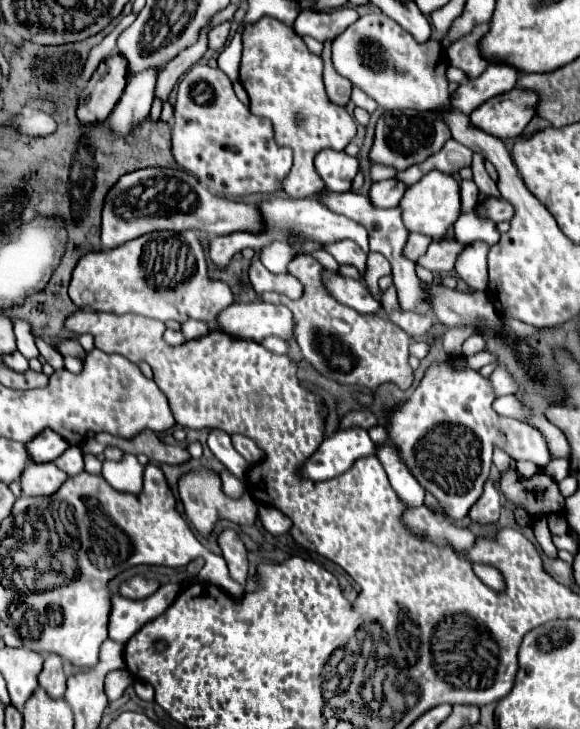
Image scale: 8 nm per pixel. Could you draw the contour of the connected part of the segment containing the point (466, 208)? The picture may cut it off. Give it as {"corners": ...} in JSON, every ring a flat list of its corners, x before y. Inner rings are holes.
{"corners":[[462,179,460,183,461,214,468,213,475,206,479,191,473,179]]}

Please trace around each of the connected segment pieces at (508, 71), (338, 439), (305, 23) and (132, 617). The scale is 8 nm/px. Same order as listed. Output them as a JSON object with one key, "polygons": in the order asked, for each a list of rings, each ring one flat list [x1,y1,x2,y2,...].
{"polygons":[[[491,63,483,75,477,79,465,79,459,85,459,89,453,93,453,105,461,107,465,113,471,113,487,99,513,89,519,75,521,73,509,63]],[[339,429,331,433,311,455,311,459,301,469,301,475,313,481,327,481,345,473,353,461,367,455,375,455,375,445,365,429]],[[303,7,295,21,295,31,301,37,309,35,325,43,325,41,333,41,337,35,341,35,341,31,345,31,357,19,359,19,359,13,351,7,333,9,333,11,315,11,315,9]],[[167,583,157,593,143,601,131,601,119,593,111,595,109,615,109,637,119,643,127,643,147,621,161,615,179,595,181,585]]]}

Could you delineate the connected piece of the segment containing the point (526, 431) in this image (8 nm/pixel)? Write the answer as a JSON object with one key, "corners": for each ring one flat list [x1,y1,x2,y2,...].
{"corners":[[439,361,429,365,409,403,389,411,386,429,399,445,405,463,417,481,437,497,445,515,453,519,465,517,481,497,495,447,515,461,531,461,539,467,549,463,541,433,515,419,499,417,493,401,493,385,479,371,457,369,451,361]]}

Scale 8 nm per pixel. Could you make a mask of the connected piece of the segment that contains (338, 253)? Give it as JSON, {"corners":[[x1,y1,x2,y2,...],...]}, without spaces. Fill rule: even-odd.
{"corners":[[341,241,341,243,333,243,333,245,325,245,325,251,331,253,337,259,337,263,353,265,361,273,361,277,365,275,365,271,367,271,367,253,363,253,353,241]]}

